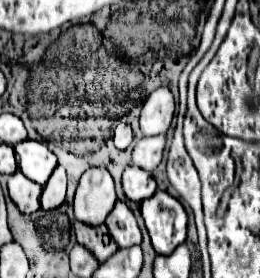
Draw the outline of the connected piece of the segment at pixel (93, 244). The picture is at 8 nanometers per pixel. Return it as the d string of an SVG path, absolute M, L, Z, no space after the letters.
M76 222L76 224L74 224L74 230L76 230L76 240L78 240L78 244L82 244L84 248L88 248L88 250L96 256L98 262L104 262L104 260L108 260L112 254L116 254L118 246L116 246L116 242L110 238L106 224L88 226L88 224Z

